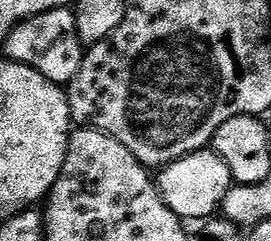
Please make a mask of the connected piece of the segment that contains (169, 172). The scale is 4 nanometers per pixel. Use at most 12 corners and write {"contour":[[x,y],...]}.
{"contour":[[211,148],[163,166],[155,183],[166,207],[200,223],[234,184]]}

